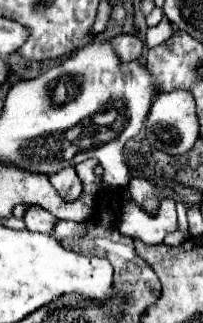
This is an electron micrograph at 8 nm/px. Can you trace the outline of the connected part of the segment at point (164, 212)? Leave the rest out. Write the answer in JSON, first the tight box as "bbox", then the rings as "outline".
{"bbox":[118,198,176,244],"outline":[[[172,198],[160,200],[156,214],[150,214],[134,200],[128,200],[118,212],[118,230],[146,244],[160,244],[176,226],[176,202]]]}

